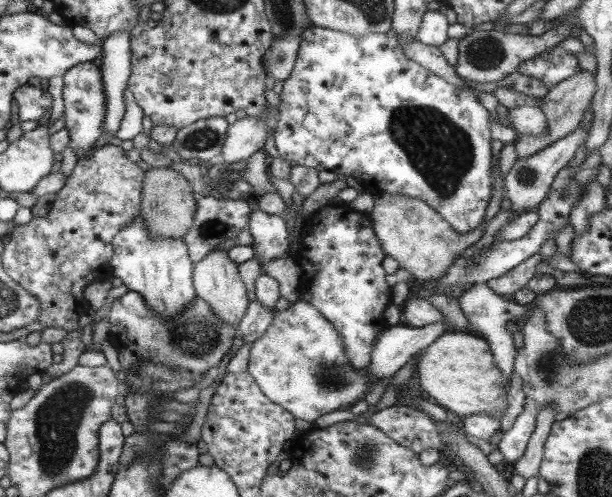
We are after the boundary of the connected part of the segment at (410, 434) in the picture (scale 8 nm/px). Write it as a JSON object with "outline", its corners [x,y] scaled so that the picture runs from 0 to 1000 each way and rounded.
{"outline":[[[644,811],[605,835],[598,853],[614,857],[614,863],[624,865],[634,879],[678,911],[690,911],[694,903],[711,903],[722,911],[725,903],[721,875],[716,875],[721,867],[712,863],[699,833],[680,819]]]}

